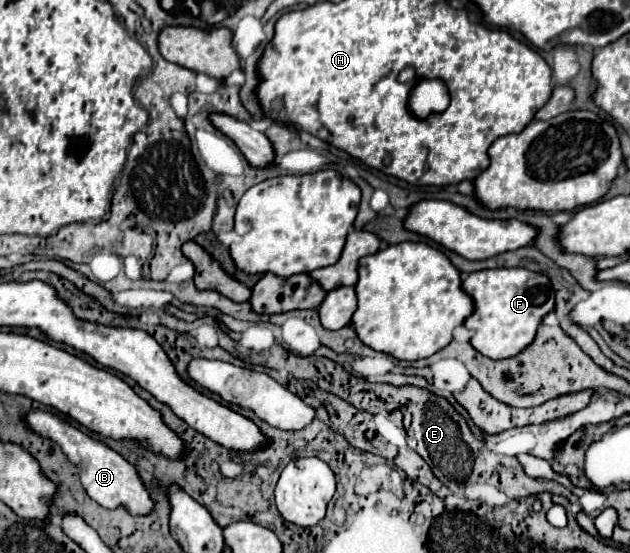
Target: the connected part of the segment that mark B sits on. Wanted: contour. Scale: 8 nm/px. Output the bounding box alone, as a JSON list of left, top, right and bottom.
[27,410,155,516]

